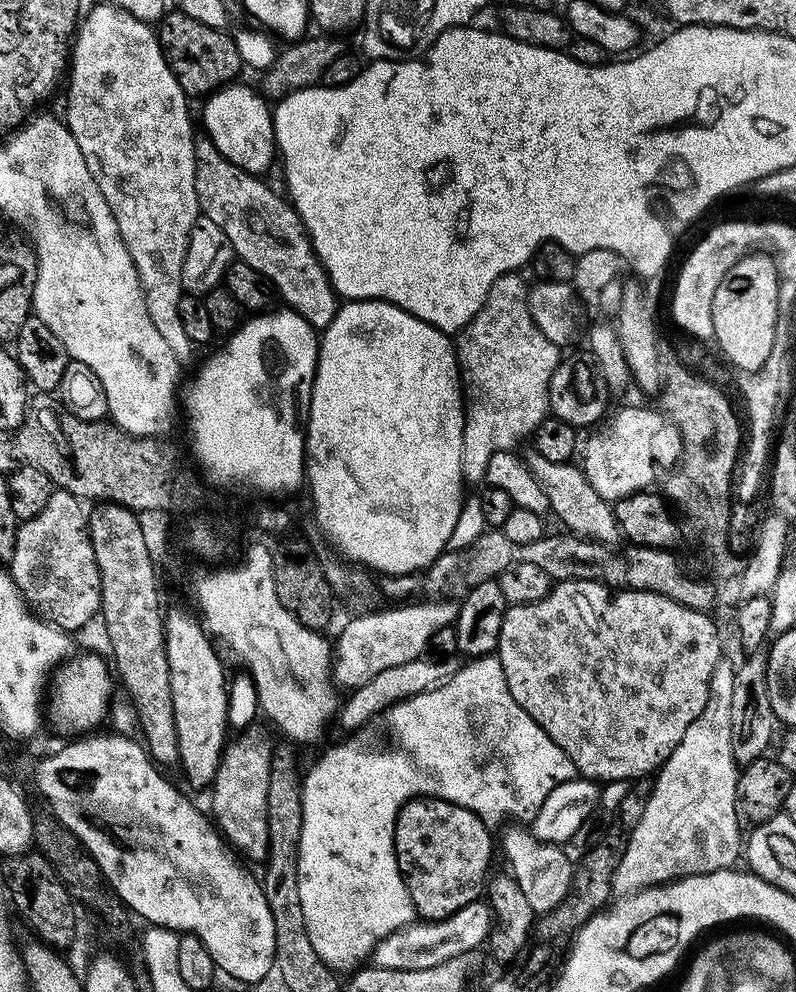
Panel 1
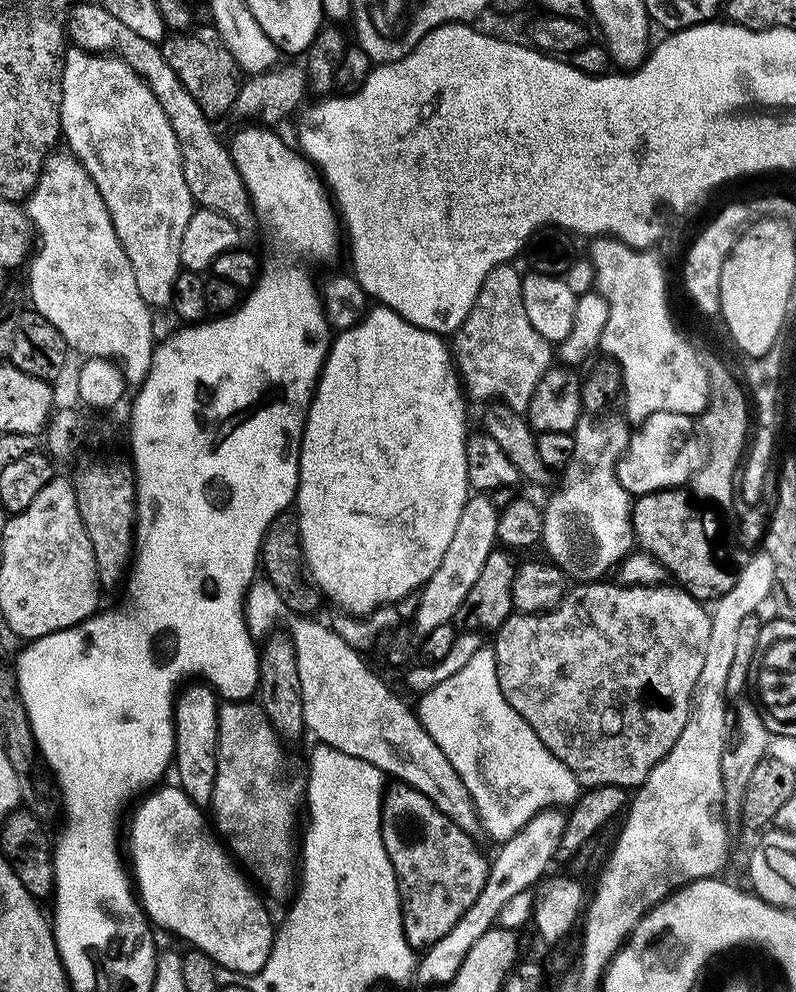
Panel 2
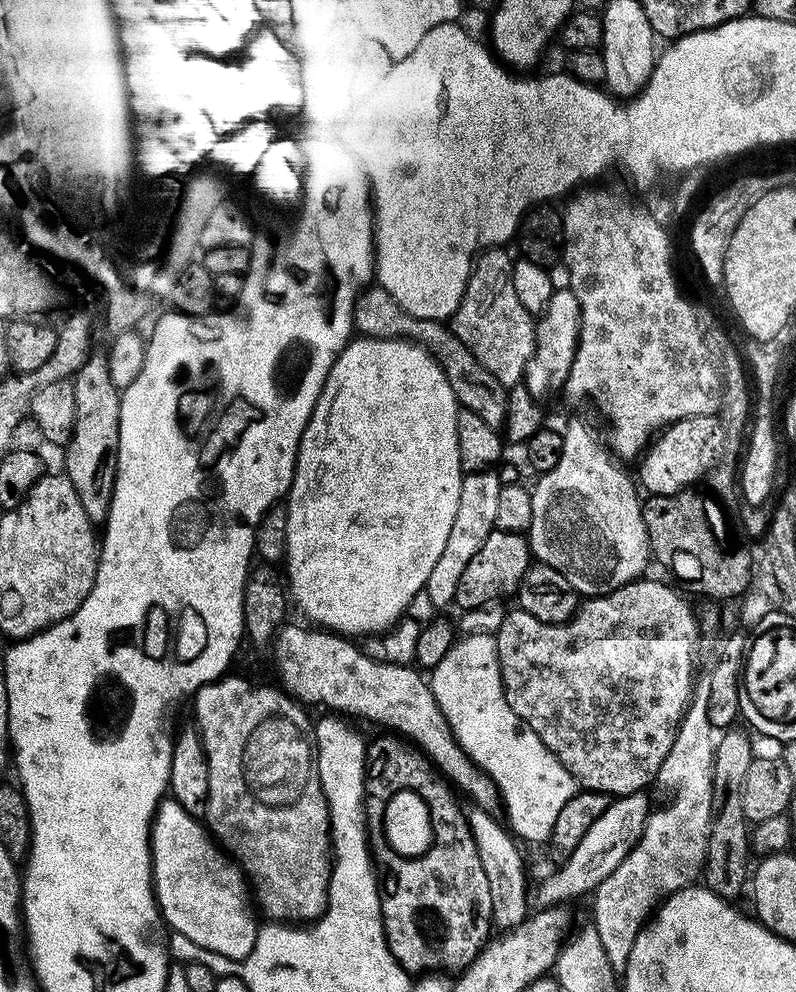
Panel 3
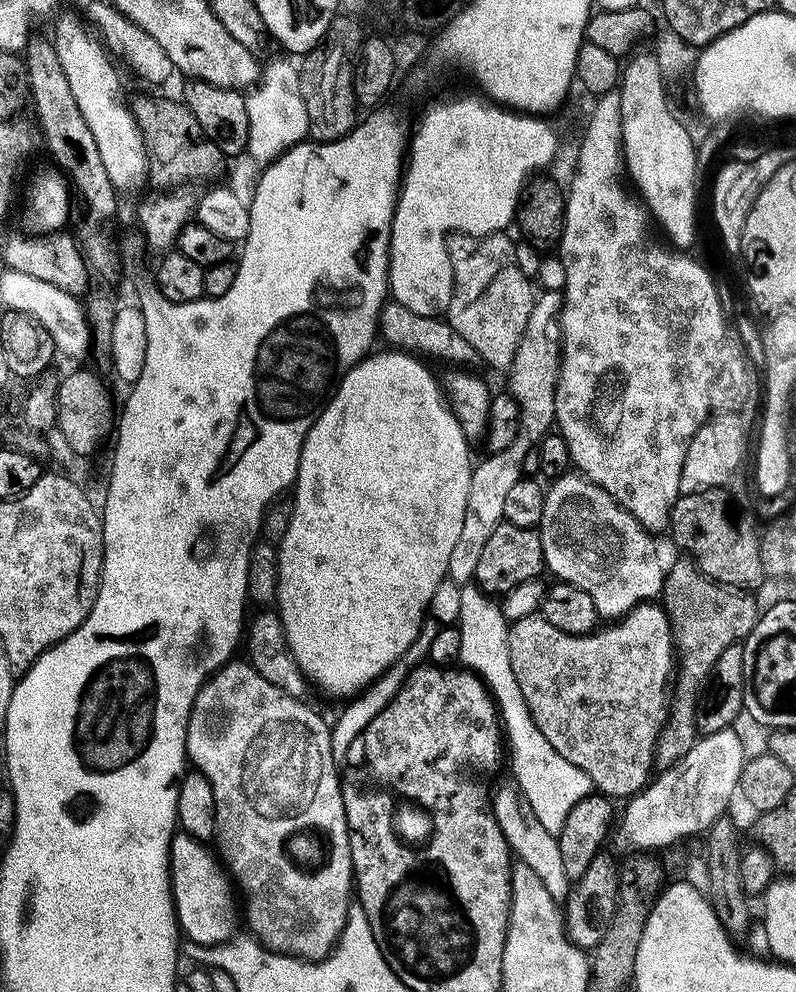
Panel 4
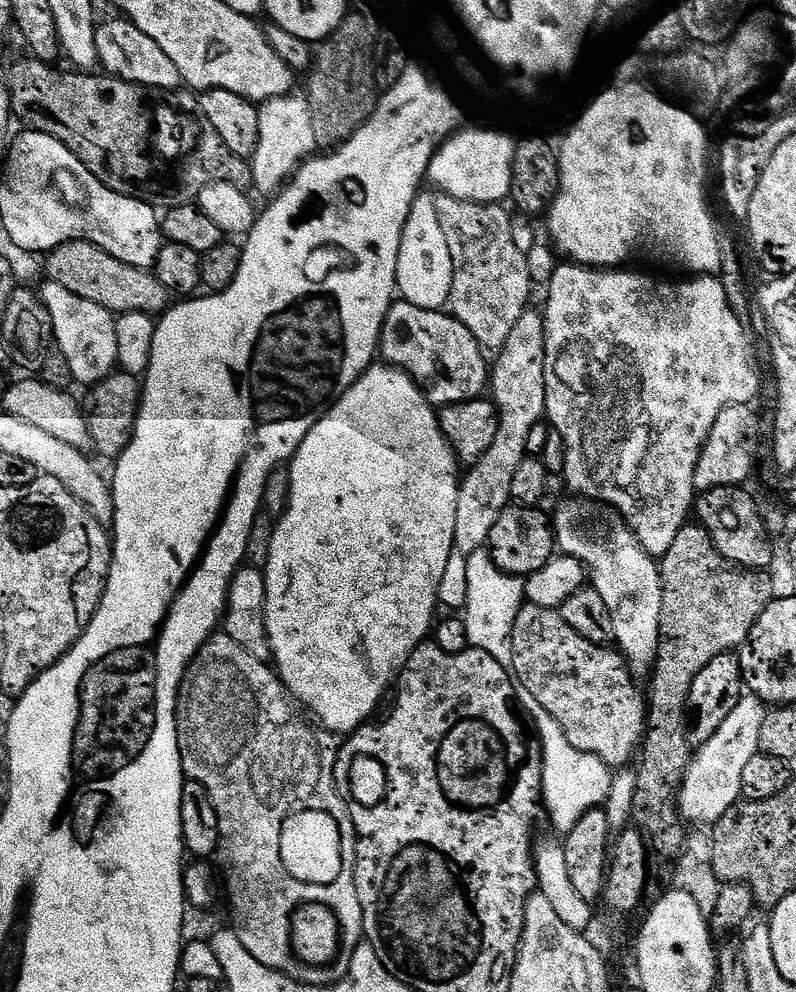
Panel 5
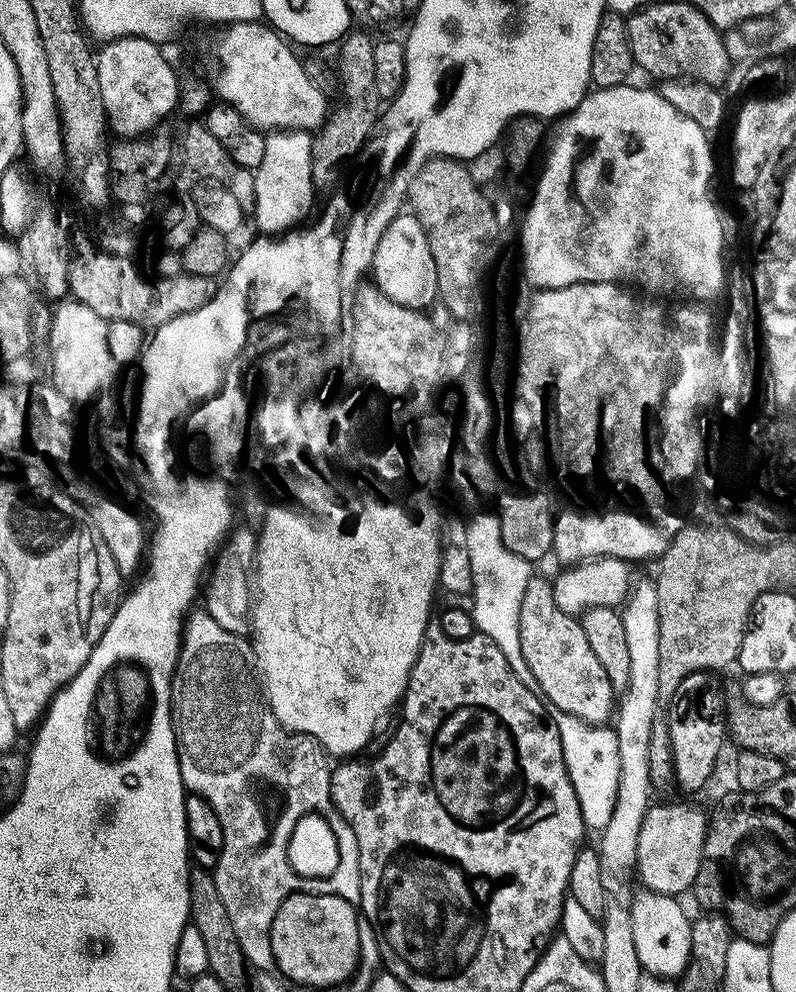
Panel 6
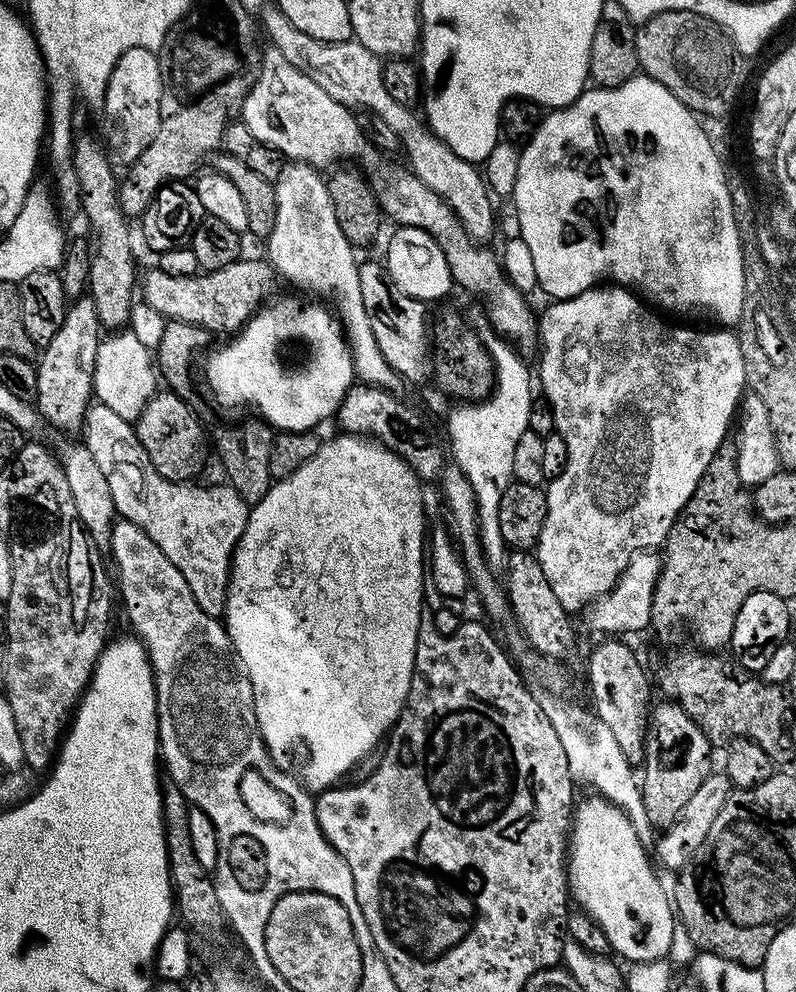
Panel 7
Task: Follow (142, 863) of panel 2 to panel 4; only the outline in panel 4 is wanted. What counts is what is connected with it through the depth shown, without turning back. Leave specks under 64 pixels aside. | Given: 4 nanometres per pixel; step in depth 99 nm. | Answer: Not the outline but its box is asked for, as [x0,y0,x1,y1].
[168,831,237,944]

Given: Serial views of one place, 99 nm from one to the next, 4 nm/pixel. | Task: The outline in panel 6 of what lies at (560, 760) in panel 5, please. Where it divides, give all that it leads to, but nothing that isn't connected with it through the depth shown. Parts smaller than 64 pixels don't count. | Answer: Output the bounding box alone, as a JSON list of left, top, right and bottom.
[555,714,618,830]

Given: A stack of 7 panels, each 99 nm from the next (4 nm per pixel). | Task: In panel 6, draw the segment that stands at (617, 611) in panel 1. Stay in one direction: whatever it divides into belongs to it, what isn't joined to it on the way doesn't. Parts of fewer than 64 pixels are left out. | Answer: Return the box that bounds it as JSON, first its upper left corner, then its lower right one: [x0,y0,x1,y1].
[516,574,617,726]

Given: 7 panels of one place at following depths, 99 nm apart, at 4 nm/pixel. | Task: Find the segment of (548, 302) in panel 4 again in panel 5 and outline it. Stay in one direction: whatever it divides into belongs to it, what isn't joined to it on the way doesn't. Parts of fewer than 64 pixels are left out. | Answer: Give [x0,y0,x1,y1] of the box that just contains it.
[454,307,546,554]

